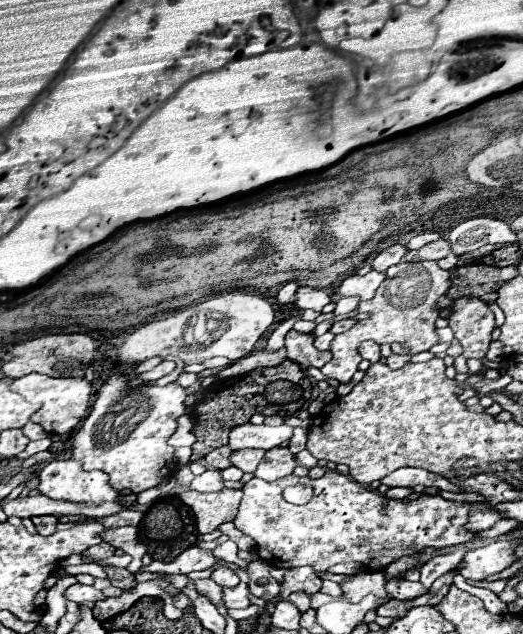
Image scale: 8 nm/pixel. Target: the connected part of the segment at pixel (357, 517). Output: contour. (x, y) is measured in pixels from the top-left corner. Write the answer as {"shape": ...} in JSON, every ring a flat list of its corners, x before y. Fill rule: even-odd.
{"shape":[[328,469,320,479,288,475,288,477,268,483,268,481,254,477,252,481,248,481,244,485,242,491,244,491,244,497,240,501,234,525,256,541,256,551,258,551,260,559,272,567,292,569,292,567,310,565,314,571,326,571,336,563,360,563,364,567,370,567,371,563,371,566,377,564,378,570,384,570,390,563,398,561,400,557,418,555,428,547,432,547,432,549,456,547,456,545,462,545,462,543,468,543,474,539,472,531,464,529,464,523,468,523,470,511,476,511,474,503,446,501,440,495,436,495,436,497,420,495,416,499,388,499,388,497,378,495,372,489,360,485,350,475,342,475,332,469],[296,483,306,483,306,485,314,487,312,501,302,507,292,505,282,497,284,487,296,485]]}

